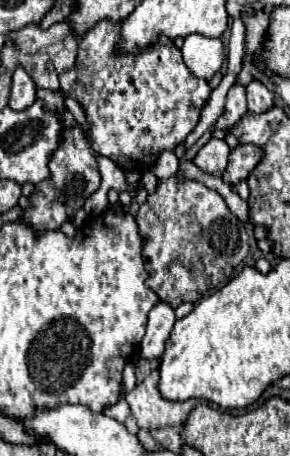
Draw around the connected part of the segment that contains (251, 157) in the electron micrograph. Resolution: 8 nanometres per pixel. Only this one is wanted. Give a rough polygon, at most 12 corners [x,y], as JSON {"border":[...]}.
{"border":[[238,144],[224,170],[224,182],[236,184],[262,162],[256,144]]}

